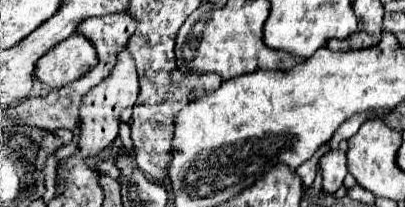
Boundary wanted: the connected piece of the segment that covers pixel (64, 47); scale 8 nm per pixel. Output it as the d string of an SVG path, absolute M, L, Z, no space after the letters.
M72 34L36 62L36 78L50 88L62 88L90 72L96 64L96 50L90 40Z

